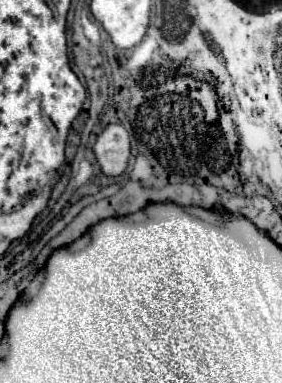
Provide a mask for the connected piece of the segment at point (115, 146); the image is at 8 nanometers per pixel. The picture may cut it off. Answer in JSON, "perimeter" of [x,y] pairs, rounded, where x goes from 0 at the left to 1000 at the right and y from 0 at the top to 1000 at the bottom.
{"perimeter":[[[387,324],[330,381],[337,418],[372,460],[422,460],[457,418],[457,350],[429,324]]]}

